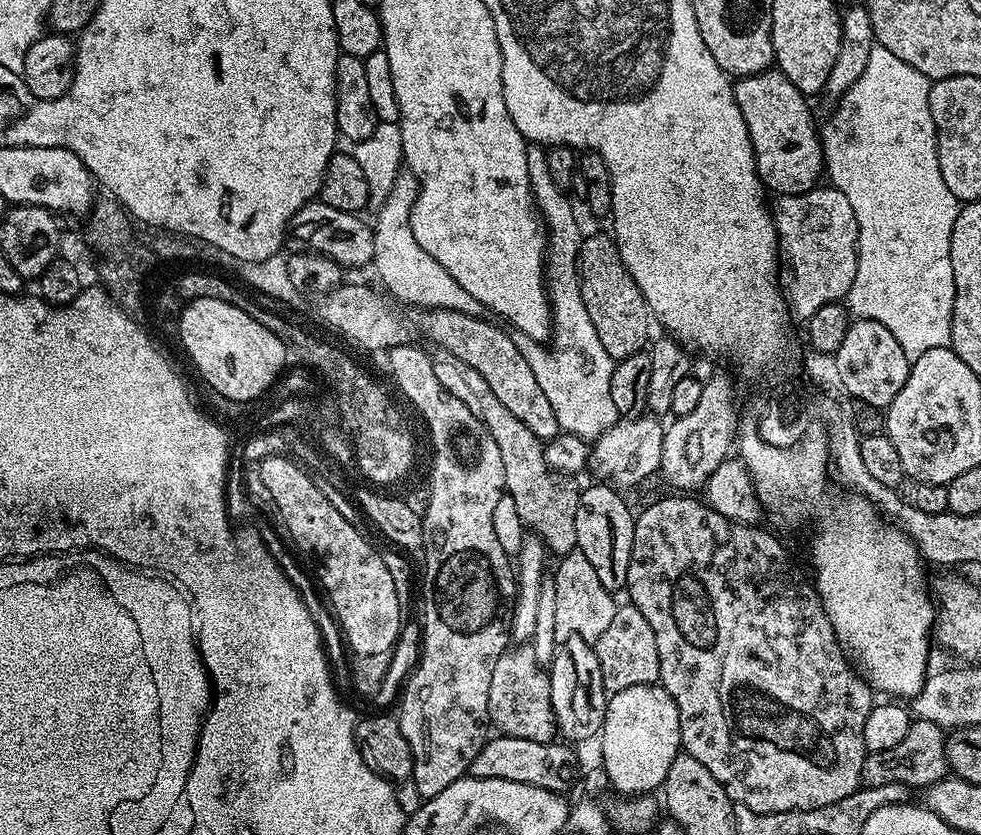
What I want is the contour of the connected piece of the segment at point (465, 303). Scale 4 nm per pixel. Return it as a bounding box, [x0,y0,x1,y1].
[372,174,478,313]

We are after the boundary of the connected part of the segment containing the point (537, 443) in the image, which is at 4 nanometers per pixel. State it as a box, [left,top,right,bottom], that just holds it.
[431,350,581,558]

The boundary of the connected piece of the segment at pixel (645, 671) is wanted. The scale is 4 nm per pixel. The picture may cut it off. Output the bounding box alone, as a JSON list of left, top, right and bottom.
[594,602,659,693]

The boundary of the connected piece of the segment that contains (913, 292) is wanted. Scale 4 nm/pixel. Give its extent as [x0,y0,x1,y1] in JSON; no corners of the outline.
[822,46,962,362]

